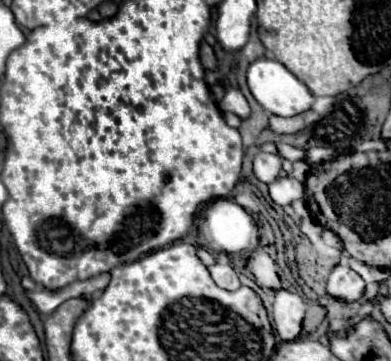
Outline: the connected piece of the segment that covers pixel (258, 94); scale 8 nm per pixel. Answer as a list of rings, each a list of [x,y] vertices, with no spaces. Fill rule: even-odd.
[[[256,59],[248,67],[248,87],[254,99],[272,115],[278,117],[294,117],[300,115],[302,111],[310,111],[314,105],[314,95],[308,91],[308,87],[294,77],[280,61],[276,59]]]

